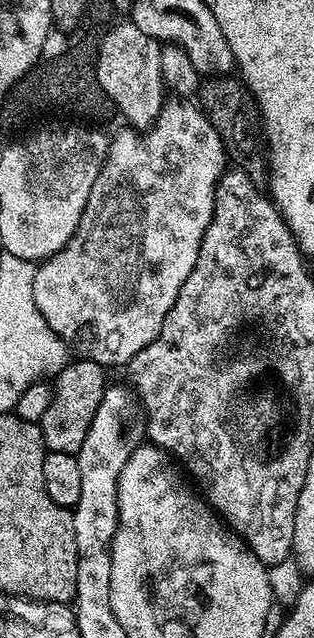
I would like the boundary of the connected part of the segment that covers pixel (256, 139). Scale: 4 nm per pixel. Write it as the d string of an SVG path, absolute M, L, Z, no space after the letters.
M224 75L208 82L201 89L201 105L215 124L216 131L223 136L230 160L251 177L262 178L262 173L269 169L269 149L265 144L263 119L254 93L235 75Z

